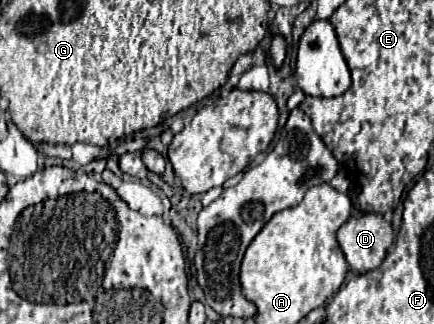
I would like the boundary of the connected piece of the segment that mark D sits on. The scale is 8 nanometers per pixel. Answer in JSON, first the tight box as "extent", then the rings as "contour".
{"extent":[338,212,392,274],"contour":[[[376,212],[350,216],[350,220],[338,228],[338,244],[356,274],[378,268],[392,240],[390,222]]]}

